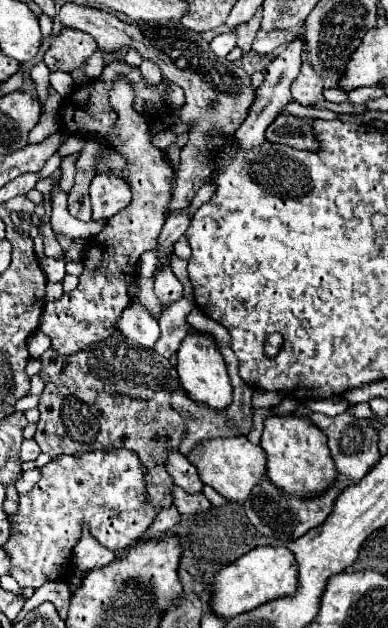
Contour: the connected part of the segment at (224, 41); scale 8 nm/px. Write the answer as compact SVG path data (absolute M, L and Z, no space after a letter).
M229 29L221 35L217 35L209 47L215 53L215 57L225 57L235 47L235 29Z

